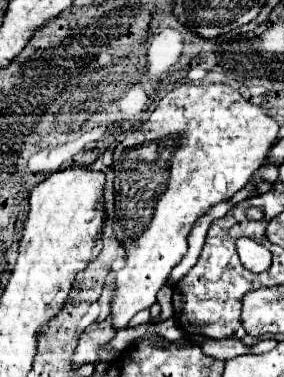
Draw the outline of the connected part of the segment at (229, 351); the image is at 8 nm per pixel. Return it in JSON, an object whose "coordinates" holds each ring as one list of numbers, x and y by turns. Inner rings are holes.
{"coordinates":[[224,338,224,340,208,340,202,344,202,352,218,358,218,360,230,360,242,354,250,354,250,348,242,344,238,338]]}

